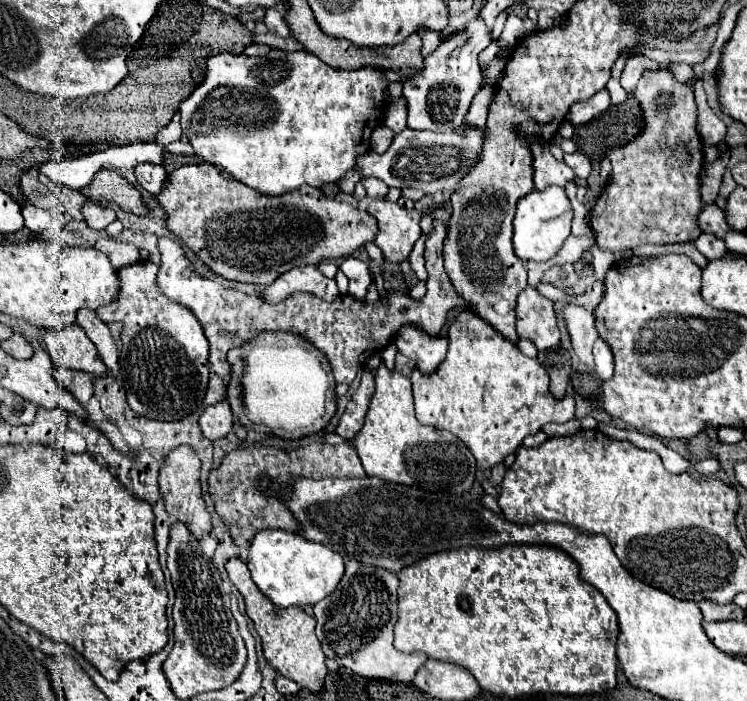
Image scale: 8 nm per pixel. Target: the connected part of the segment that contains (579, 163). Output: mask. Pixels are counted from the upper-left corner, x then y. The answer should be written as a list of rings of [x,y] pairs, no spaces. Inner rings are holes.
[[[572,153],[572,155],[564,155],[564,163],[582,179],[586,179],[590,175],[590,159],[582,153]]]

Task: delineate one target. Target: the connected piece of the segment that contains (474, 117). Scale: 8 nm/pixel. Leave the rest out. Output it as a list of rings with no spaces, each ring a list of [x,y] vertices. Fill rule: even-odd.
[[[482,87],[472,101],[472,107],[466,113],[464,123],[470,123],[470,127],[484,127],[486,115],[488,115],[488,105],[490,105],[492,97],[494,97],[494,87]]]

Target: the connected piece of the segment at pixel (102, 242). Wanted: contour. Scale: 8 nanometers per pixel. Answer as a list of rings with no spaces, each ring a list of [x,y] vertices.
[[[112,237],[98,239],[94,247],[98,251],[102,251],[104,255],[108,255],[116,269],[122,269],[122,267],[128,267],[128,265],[140,261],[140,249],[136,245],[120,243],[120,241],[114,241]]]

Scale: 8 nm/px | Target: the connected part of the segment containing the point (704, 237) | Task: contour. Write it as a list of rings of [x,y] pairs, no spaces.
[[[703,232],[694,243],[696,243],[698,251],[700,251],[706,259],[720,259],[720,257],[726,255],[726,251],[728,251],[726,245],[724,245],[724,241],[710,233]]]

